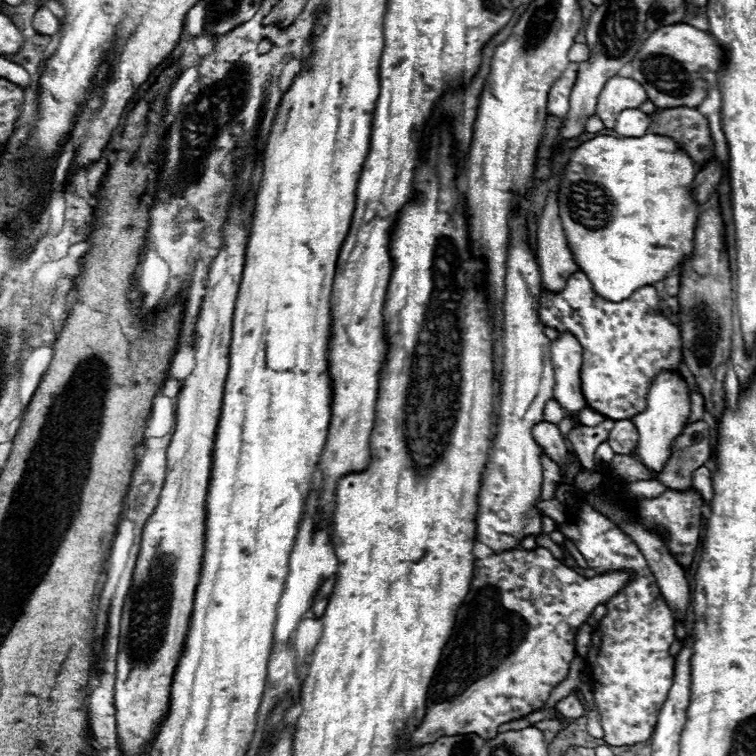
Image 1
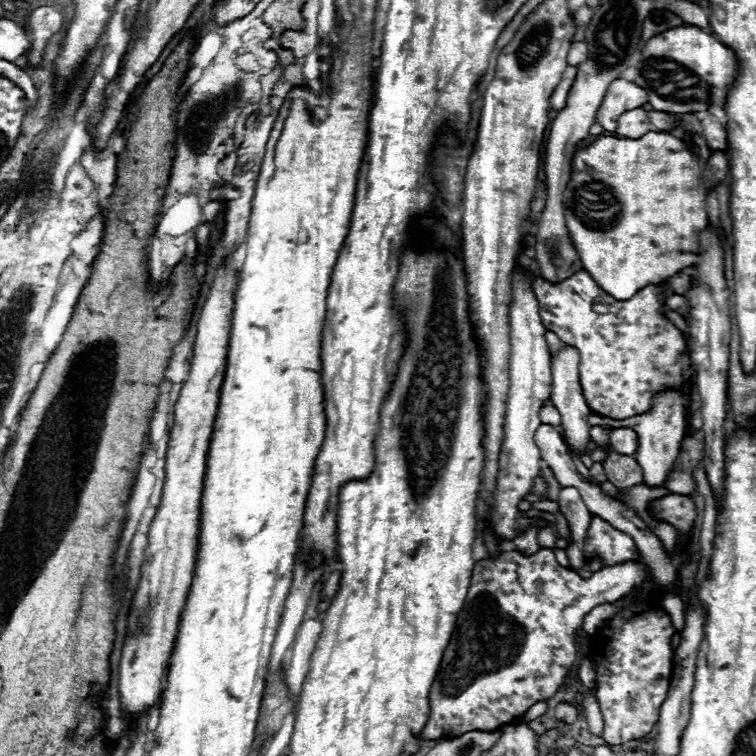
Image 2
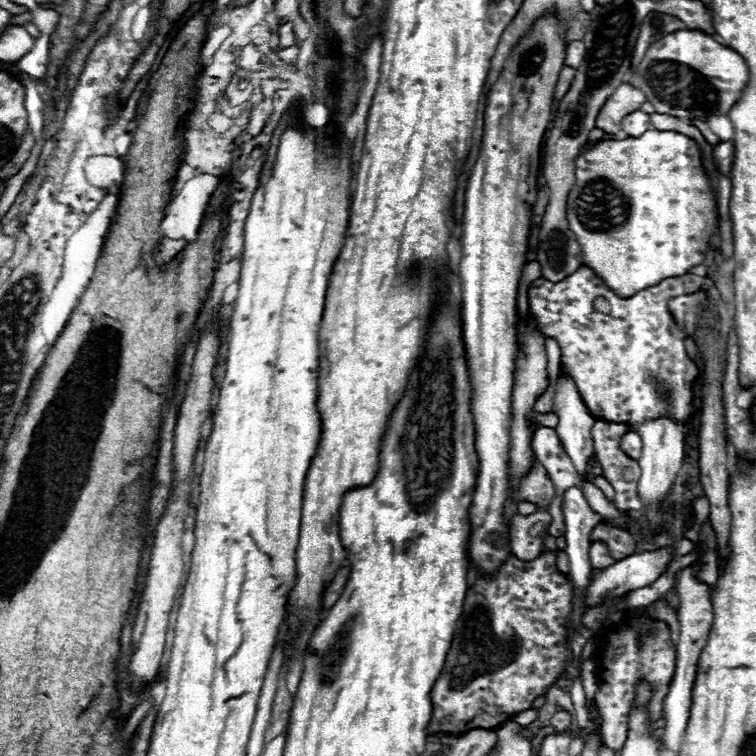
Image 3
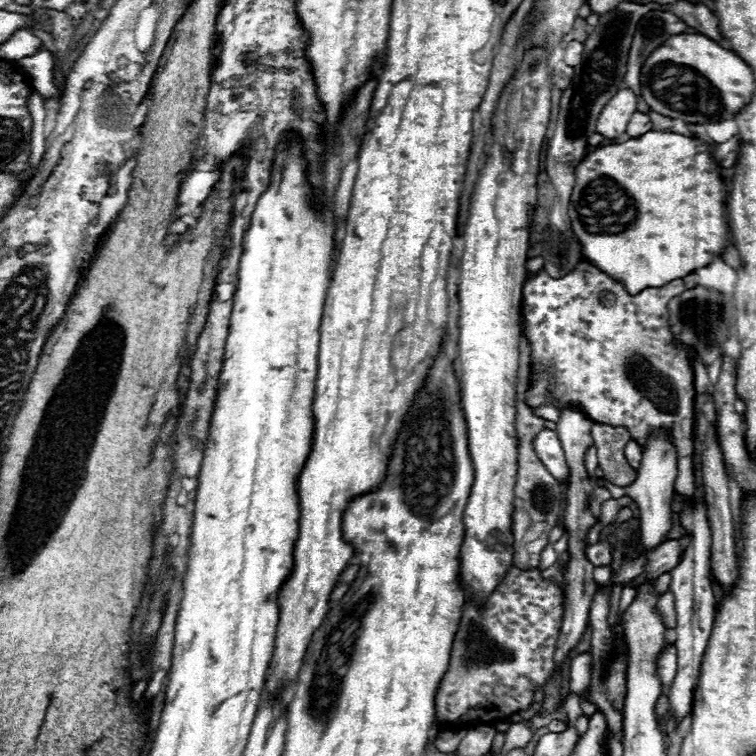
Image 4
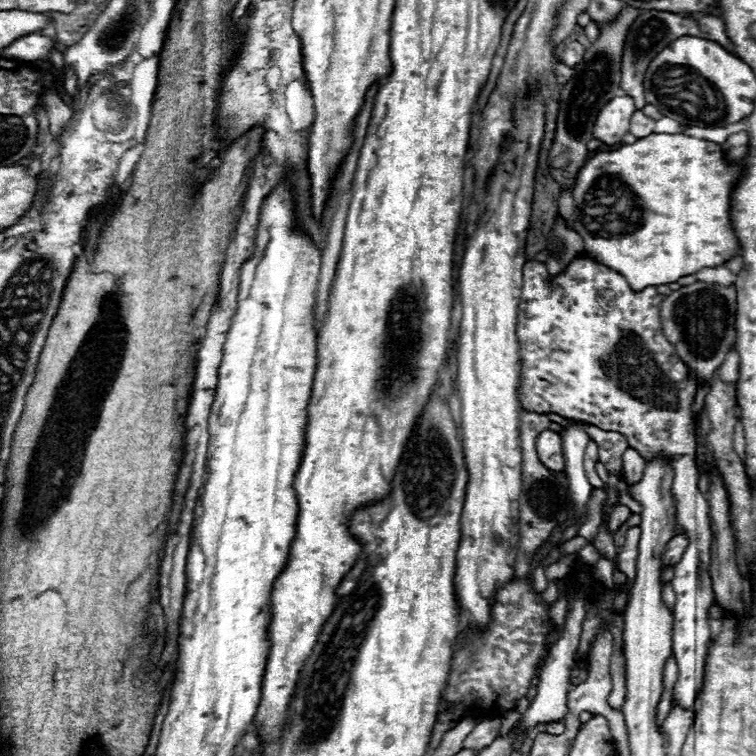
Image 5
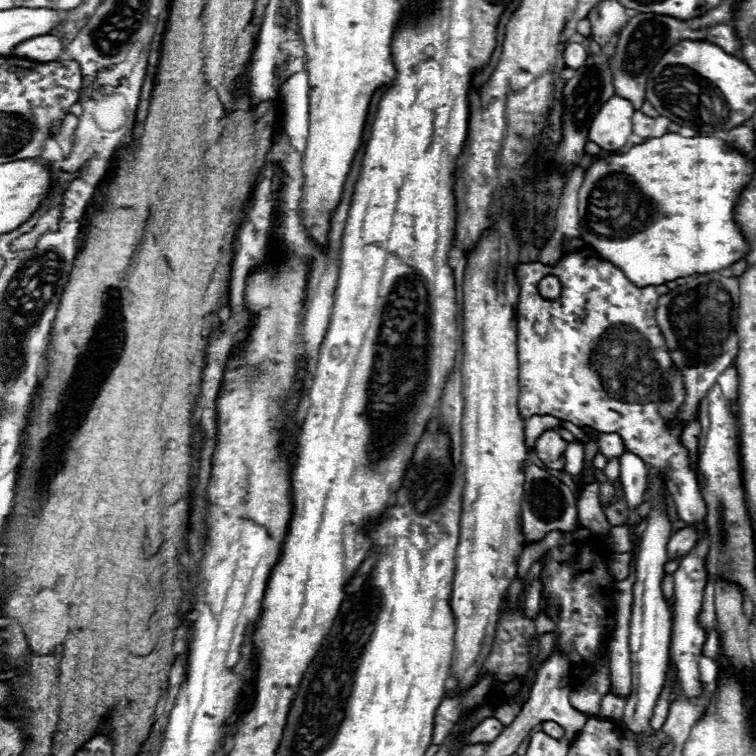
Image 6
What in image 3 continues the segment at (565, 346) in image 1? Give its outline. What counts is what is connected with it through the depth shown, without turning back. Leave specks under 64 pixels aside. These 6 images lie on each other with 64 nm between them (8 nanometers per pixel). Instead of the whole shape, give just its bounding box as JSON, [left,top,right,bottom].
[554,378,594,480]

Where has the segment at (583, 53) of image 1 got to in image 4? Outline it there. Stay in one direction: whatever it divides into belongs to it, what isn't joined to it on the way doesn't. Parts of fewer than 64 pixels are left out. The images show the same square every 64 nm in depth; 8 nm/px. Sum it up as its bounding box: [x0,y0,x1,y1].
[564,42,584,66]

